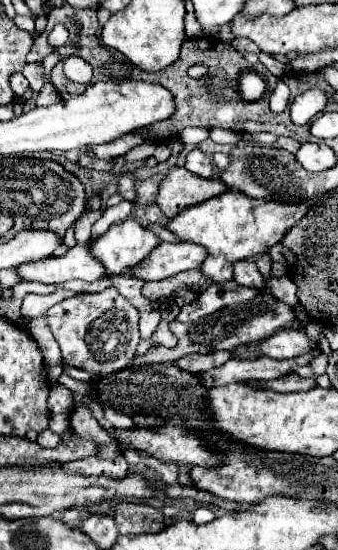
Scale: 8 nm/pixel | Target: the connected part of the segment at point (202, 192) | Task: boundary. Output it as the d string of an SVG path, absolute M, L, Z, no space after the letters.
M185 167L171 169L157 191L157 205L167 217L175 217L181 209L203 203L227 191L227 185L217 179L203 179L187 173Z

